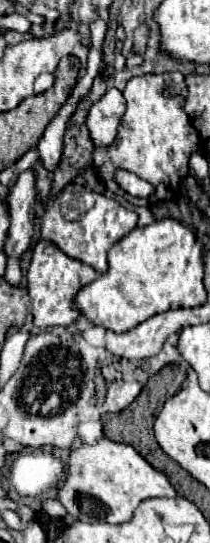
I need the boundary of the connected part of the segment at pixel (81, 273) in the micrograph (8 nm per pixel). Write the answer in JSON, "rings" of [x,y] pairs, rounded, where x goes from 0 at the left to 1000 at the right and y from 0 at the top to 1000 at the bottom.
{"rings":[[[186,444],[157,459],[157,473],[148,473],[148,492],[129,499],[129,532],[138,532],[138,547],[148,547],[148,576],[157,576],[157,595],[186,602],[186,606],[224,606],[224,602],[262,602],[262,599],[290,599],[290,602],[319,602],[338,599],[376,576],[348,576],[348,547],[357,540],[462,514],[462,503],[443,492],[367,481],[367,477],[338,477],[319,473],[300,462],[281,462],[271,451],[233,448],[233,444]]]}

